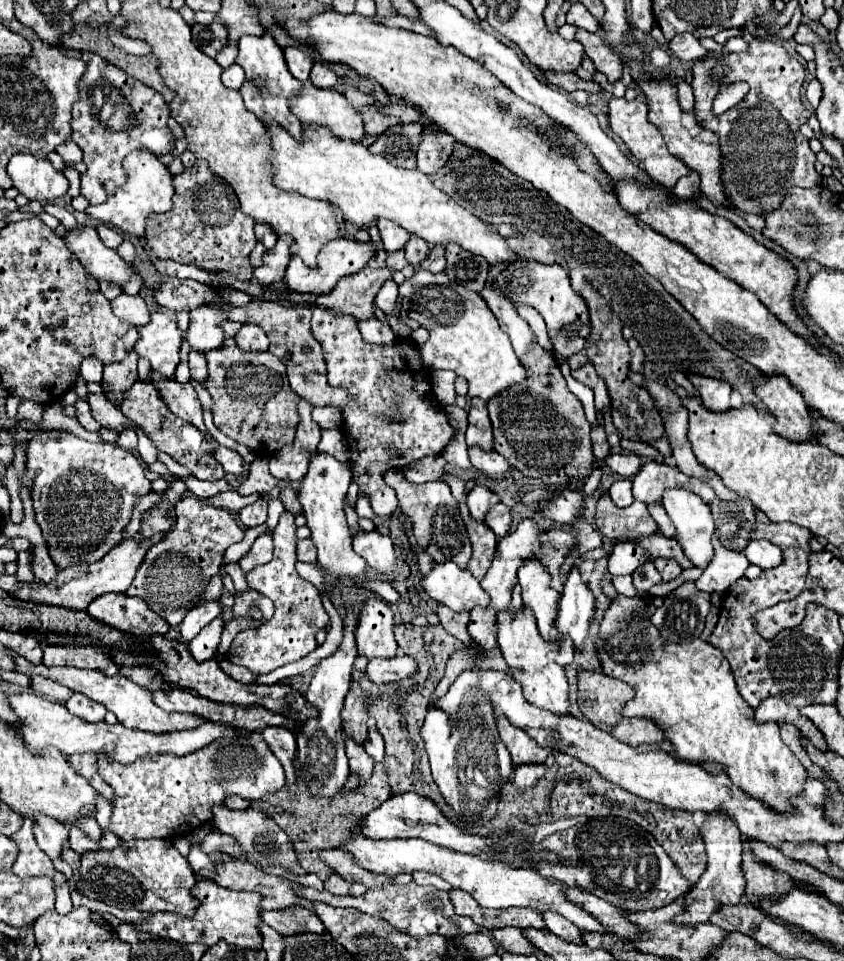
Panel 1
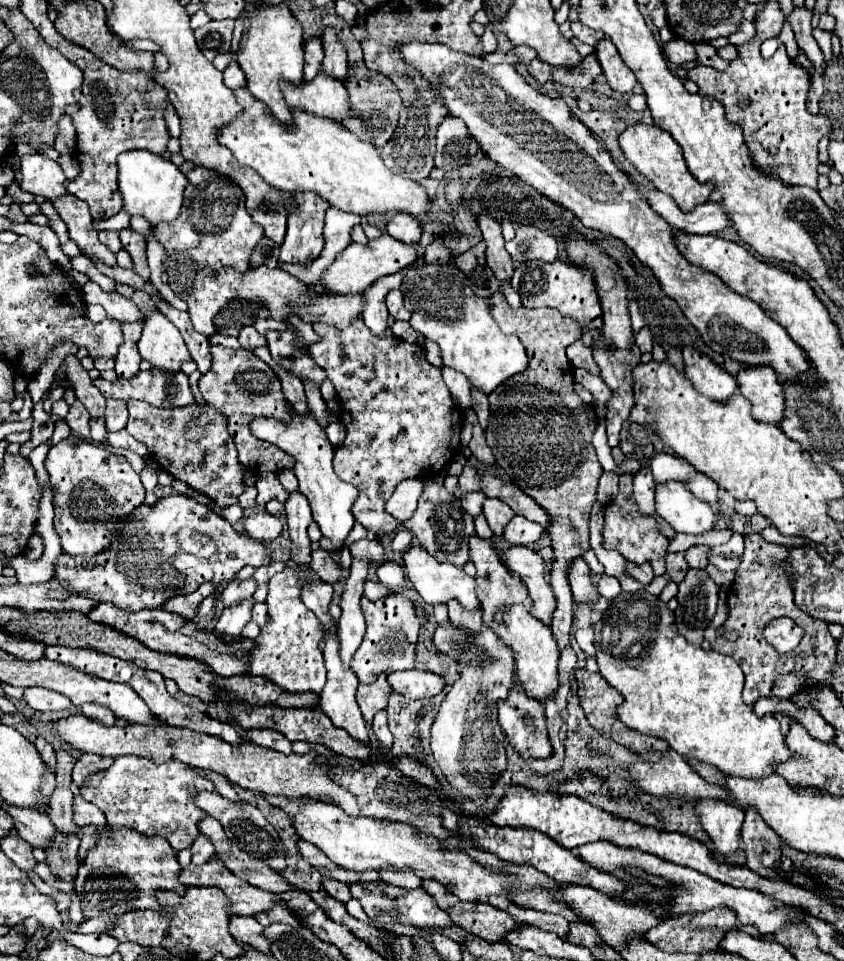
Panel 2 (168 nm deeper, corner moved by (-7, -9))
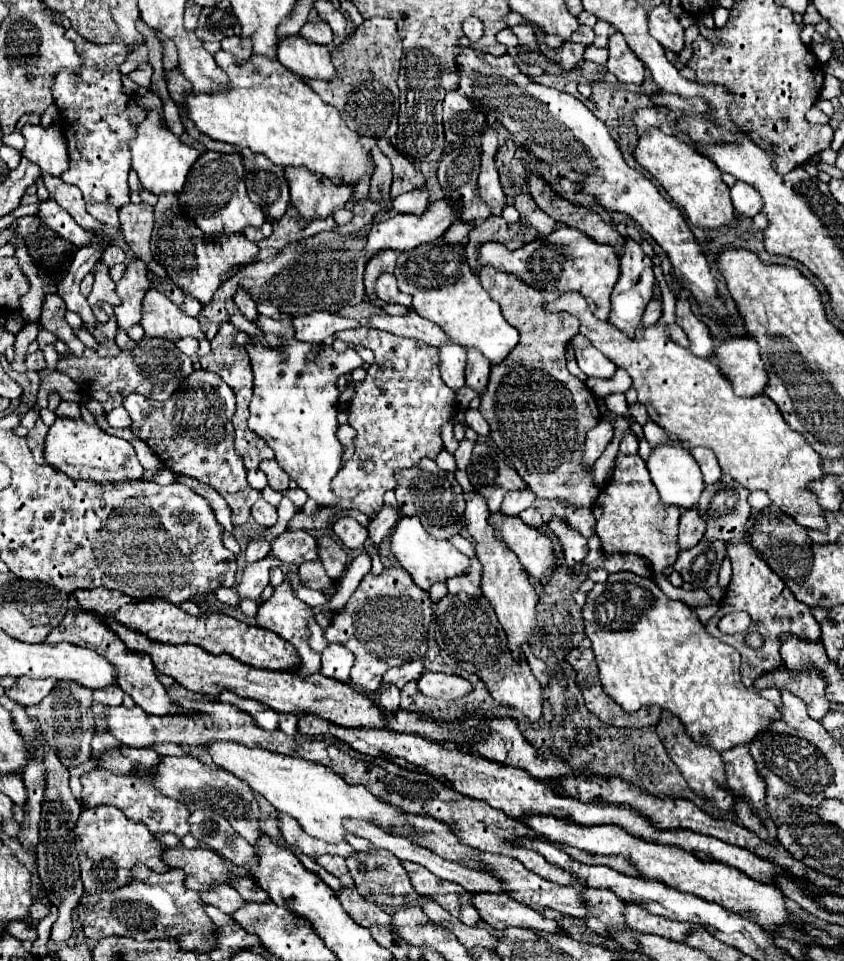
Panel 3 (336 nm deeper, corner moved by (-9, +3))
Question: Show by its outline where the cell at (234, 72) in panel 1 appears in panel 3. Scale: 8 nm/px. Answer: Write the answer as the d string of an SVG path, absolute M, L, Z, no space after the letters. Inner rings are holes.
M229 36L229 38L225 38L221 44L223 44L223 50L225 50L225 52L229 52L229 54L235 56L235 62L237 62L237 64L241 64L241 62L245 62L245 60L251 58L251 42L245 40L245 38Z

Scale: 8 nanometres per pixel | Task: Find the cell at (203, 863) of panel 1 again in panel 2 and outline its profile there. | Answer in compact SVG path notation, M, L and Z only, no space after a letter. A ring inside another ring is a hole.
M199 836L199 838L193 842L193 846L191 846L191 854L193 854L193 858L191 858L193 864L205 864L205 862L211 860L211 856L215 854L215 850L213 850L211 842L207 842L207 838Z

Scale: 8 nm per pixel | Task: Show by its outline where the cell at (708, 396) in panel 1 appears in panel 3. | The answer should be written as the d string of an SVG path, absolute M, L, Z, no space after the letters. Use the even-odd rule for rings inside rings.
M677 300L677 320L675 320L689 338L689 350L701 358L715 358L715 342L707 326L691 312L689 300Z

